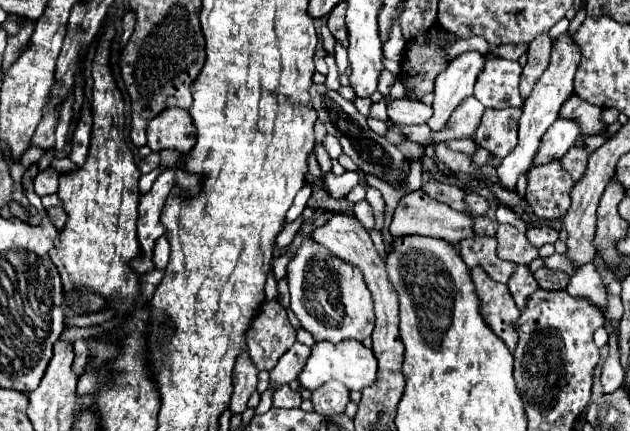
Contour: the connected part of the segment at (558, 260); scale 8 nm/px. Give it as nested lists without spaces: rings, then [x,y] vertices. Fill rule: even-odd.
[[[552,254],[552,256],[544,258],[544,266],[554,268],[554,270],[562,270],[562,272],[566,272],[566,274],[572,274],[572,272],[574,272],[574,266],[572,266],[562,254]]]

